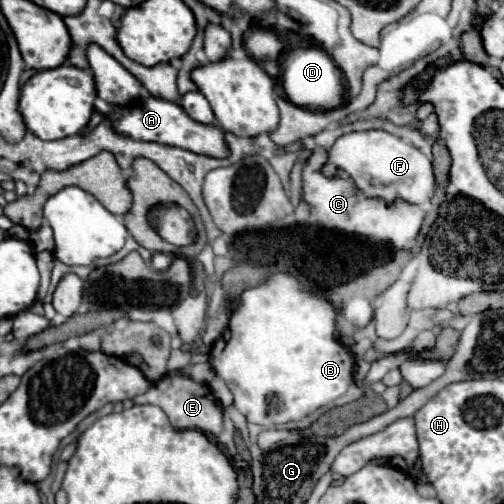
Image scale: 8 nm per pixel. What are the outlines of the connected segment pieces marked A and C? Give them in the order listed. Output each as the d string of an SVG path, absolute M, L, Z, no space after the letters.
M143 97L129 105L111 105L111 109L105 113L105 117L111 121L111 127L117 135L133 137L135 141L155 141L165 145L175 145L181 149L189 149L193 153L209 155L209 157L227 157L229 149L223 139L223 131L215 125L201 125L173 101L165 101L159 97Z
M327 149L313 151L303 165L303 201L309 205L311 215L317 223L329 231L341 231L351 235L363 235L375 243L389 243L395 249L409 249L415 245L417 233L425 219L425 209L421 205L409 205L407 201L381 201L377 197L365 197L353 179L343 169L337 169L333 175L325 175L323 167L329 161Z

